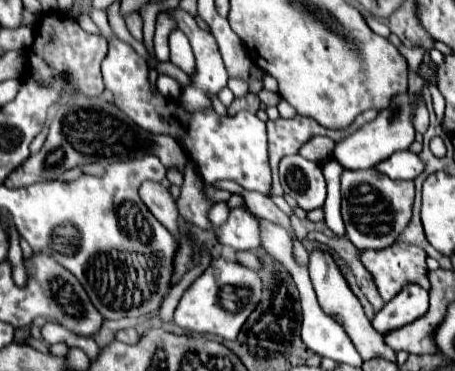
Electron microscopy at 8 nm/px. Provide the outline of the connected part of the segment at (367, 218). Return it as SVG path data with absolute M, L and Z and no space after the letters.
M345 170L341 176L341 214L347 228L347 238L359 248L359 250L383 250L397 242L399 234L407 228L407 222L411 220L413 212L413 200L415 200L415 186L411 180L391 180L385 174L379 174L375 170Z

